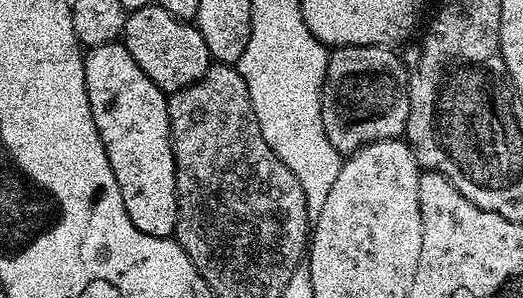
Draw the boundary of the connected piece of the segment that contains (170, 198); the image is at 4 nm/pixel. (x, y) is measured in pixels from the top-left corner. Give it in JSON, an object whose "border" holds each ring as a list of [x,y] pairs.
{"border":[[[121,41],[91,46],[85,51],[84,80],[92,116],[96,120],[96,132],[100,132],[108,164],[112,164],[112,176],[116,176],[116,184],[120,184],[120,196],[124,196],[124,208],[128,208],[132,224],[136,224],[140,232],[148,232],[148,236],[171,237],[176,228],[178,193],[167,95],[145,74],[140,64],[136,64],[136,60],[132,60],[128,48]]]}

